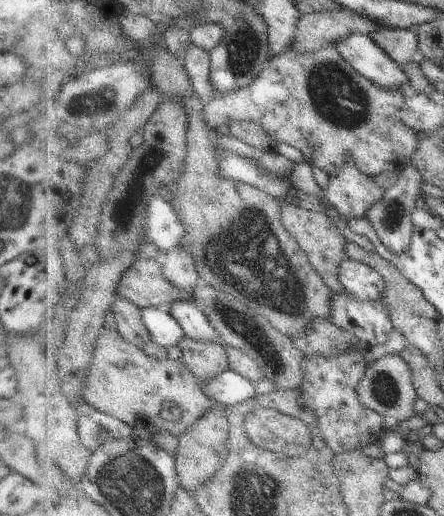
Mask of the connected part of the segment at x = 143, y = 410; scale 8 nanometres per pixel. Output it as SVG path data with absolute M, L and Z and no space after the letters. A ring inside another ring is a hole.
M106 327L97 344L93 363L90 365L90 372L84 387L84 398L91 406L114 415L133 427L145 427L151 433L174 433L182 439L213 407L212 399L203 393L198 380L199 377L184 361L172 360L170 357L166 360L151 357L143 348L130 342L119 330ZM167 401L174 401L182 409L183 415L180 421L167 421L163 417L163 409Z

